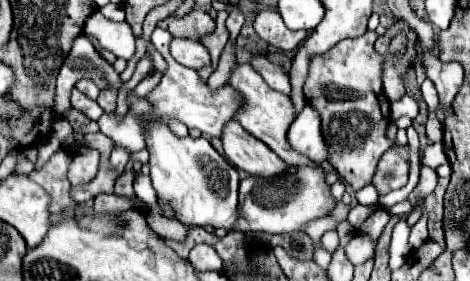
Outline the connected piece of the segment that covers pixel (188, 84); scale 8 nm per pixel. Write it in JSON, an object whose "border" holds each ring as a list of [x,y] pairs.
{"border":[[[156,28],[152,32],[152,36],[150,36],[150,40],[156,46],[156,50],[168,62],[168,70],[162,76],[160,84],[146,96],[148,104],[154,108],[152,114],[154,114],[154,118],[158,118],[162,122],[168,122],[170,118],[176,118],[182,124],[186,124],[188,128],[198,128],[202,134],[208,134],[208,136],[216,136],[218,138],[222,126],[230,118],[234,118],[234,106],[238,106],[238,102],[234,102],[234,92],[232,90],[226,90],[226,86],[212,92],[212,90],[208,90],[206,82],[202,82],[198,78],[198,72],[196,70],[186,68],[186,66],[180,66],[178,62],[174,62],[174,58],[170,58],[170,50],[168,50],[170,38],[172,38],[172,34],[168,30],[162,30],[162,28]]]}

